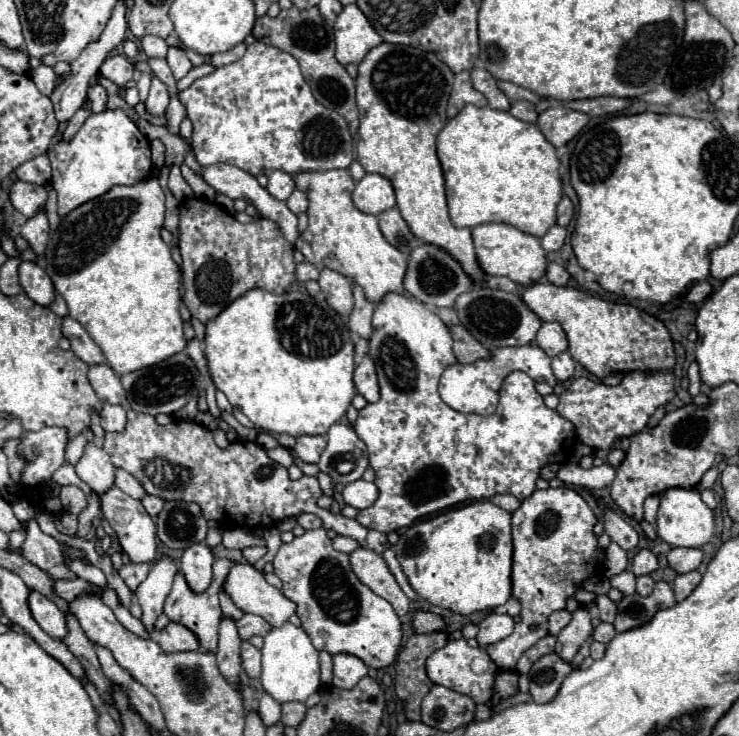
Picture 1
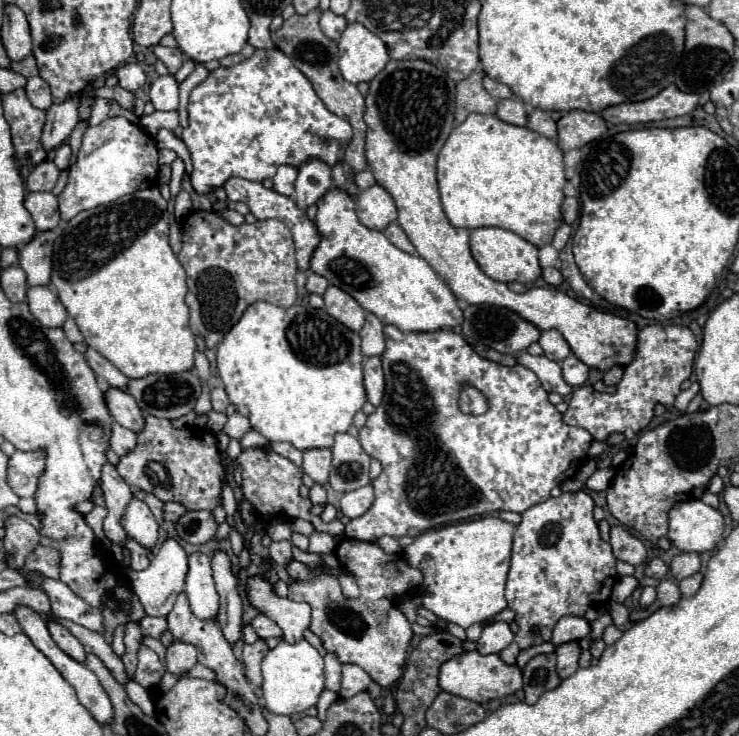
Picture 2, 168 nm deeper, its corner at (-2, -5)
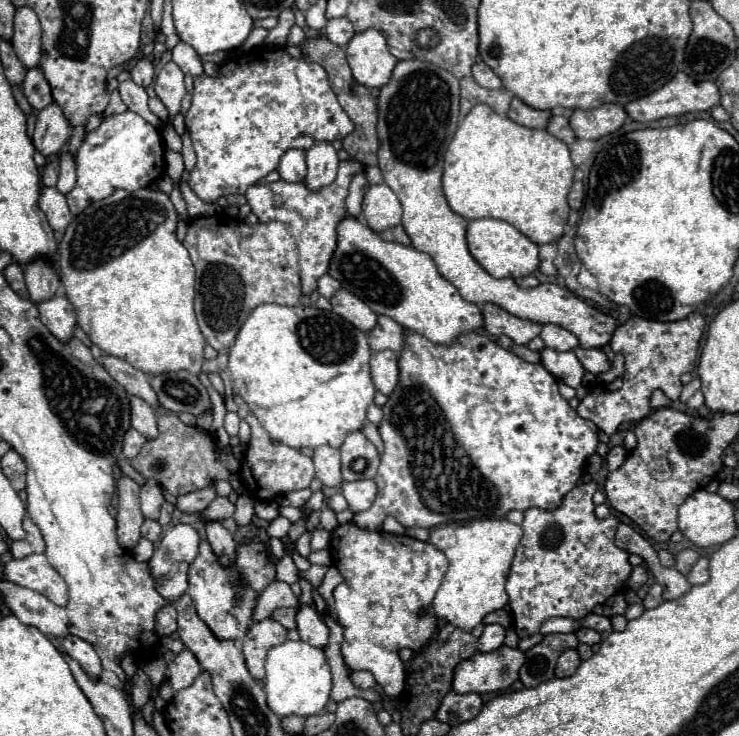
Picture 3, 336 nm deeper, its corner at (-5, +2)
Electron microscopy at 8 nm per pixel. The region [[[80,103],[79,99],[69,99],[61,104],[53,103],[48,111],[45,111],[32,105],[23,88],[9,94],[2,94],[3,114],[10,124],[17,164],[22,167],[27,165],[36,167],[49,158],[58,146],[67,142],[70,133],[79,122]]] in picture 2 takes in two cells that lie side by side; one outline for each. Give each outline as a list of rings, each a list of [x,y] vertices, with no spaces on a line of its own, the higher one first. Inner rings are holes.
[[[23,88],[2,94],[3,114],[10,124],[17,164],[36,167],[49,158],[41,147],[40,137],[45,123],[45,110],[39,110],[26,97]]]
[[[79,99],[65,100],[61,104],[51,104],[46,111],[40,143],[48,155],[67,142],[70,133],[79,122]]]

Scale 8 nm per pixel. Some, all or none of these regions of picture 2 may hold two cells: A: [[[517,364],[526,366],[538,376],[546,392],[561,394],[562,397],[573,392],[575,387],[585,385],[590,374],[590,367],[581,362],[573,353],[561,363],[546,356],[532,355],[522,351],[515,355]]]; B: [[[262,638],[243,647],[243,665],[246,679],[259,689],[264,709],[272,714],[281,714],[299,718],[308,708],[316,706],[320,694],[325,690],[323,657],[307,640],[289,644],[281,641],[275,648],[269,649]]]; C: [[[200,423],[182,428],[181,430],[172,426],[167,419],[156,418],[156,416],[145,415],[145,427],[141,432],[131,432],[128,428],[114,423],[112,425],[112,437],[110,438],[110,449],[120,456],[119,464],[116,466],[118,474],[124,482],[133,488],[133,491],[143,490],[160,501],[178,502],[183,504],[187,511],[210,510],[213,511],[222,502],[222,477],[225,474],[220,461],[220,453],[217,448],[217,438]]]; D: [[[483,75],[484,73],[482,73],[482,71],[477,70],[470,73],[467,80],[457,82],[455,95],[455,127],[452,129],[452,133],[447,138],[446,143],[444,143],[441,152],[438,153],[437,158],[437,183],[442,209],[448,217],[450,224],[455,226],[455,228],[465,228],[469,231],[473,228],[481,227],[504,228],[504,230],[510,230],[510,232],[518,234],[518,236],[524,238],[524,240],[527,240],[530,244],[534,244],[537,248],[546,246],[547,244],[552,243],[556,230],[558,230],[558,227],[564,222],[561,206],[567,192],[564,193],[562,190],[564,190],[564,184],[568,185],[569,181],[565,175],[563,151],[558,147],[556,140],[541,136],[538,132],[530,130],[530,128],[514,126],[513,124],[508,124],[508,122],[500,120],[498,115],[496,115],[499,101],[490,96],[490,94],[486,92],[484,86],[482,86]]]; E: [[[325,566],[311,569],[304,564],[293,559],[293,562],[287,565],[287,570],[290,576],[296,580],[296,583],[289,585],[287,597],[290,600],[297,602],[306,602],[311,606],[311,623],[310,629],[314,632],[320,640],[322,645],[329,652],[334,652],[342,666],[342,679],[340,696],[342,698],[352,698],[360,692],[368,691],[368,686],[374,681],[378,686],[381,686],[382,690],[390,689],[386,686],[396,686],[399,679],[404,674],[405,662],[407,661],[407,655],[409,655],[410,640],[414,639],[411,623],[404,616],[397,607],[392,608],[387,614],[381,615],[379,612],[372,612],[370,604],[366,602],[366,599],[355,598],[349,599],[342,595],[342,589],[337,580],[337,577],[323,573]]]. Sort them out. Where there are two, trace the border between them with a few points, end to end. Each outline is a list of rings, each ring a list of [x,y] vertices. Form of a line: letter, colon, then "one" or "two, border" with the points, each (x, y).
A: two, border (561, 363), (563, 378), (574, 387)
B: two, border (268, 648), (260, 665), (262, 682), (259, 689)
C: two, border (137, 433), (136, 443), (133, 448), (120, 456)
D: two, border (495, 115), (473, 112), (455, 125)
E: two, border (343, 664), (353, 663), (359, 665), (372, 681)

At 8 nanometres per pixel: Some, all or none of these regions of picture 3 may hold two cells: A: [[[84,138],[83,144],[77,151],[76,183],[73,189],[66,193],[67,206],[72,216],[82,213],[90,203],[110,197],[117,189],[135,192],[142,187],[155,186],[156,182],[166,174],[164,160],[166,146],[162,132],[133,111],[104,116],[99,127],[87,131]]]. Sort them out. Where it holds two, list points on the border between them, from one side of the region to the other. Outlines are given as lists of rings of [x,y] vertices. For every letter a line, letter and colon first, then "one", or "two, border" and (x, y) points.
A: one

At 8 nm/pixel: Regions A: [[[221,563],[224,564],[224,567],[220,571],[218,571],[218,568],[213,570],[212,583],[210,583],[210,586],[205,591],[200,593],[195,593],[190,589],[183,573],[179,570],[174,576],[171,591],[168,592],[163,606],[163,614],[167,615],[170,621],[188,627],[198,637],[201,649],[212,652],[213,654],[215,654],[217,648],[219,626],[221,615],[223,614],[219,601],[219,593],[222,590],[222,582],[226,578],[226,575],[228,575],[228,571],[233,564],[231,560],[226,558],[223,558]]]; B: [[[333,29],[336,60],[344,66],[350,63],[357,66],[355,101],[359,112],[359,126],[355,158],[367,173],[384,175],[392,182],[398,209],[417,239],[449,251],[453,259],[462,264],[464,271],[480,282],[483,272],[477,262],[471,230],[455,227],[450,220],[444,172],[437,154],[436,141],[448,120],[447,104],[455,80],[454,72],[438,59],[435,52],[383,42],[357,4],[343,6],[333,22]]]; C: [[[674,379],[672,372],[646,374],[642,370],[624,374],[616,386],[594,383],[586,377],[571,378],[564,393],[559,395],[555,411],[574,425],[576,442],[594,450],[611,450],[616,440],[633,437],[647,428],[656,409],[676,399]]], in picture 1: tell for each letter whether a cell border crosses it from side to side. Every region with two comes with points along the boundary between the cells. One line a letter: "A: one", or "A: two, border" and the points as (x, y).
A: one
B: two, border (382, 42), (372, 46), (358, 65)
C: one

